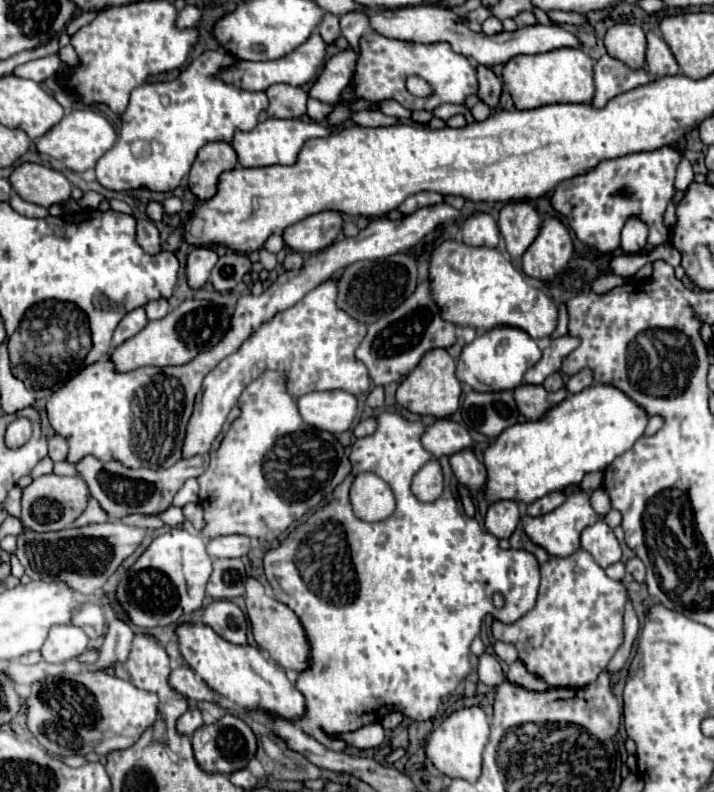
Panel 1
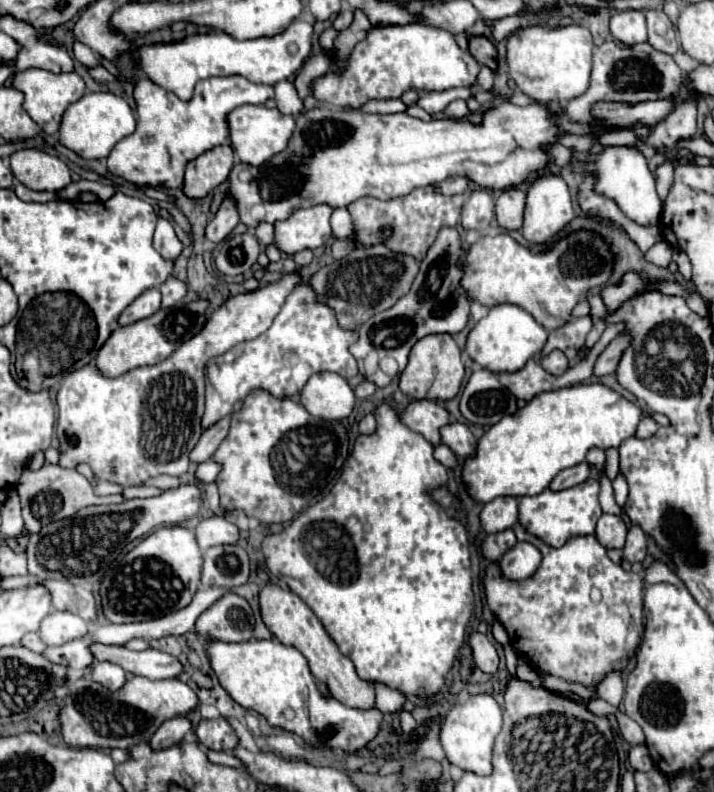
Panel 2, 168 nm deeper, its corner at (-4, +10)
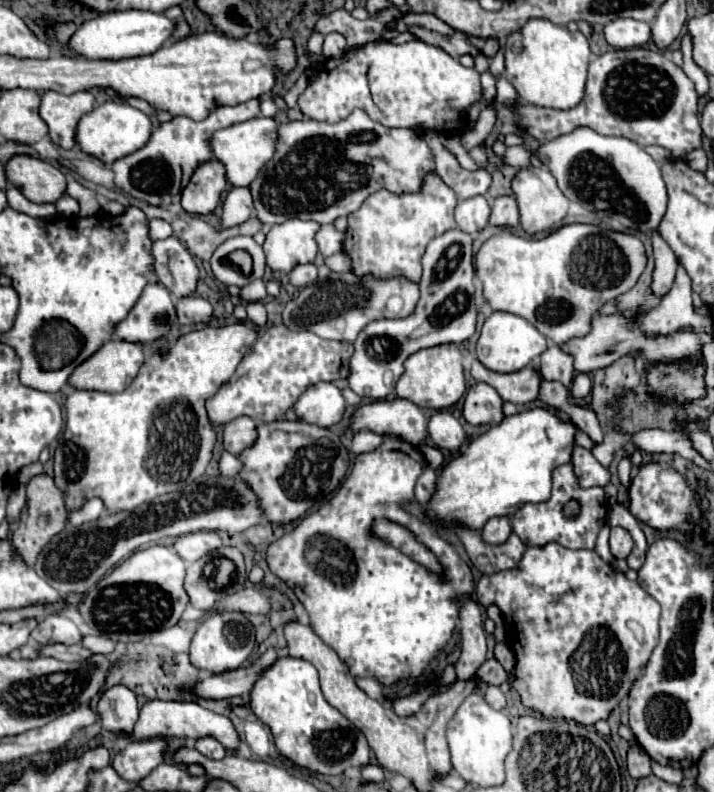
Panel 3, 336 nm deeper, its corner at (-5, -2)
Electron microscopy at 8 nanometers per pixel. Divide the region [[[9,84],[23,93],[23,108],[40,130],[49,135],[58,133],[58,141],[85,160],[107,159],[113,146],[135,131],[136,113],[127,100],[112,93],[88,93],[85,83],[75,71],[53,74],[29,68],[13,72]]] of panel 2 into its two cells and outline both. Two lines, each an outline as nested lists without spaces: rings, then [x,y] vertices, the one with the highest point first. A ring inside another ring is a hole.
[[[39,68],[13,72],[9,84],[14,90],[23,93],[23,108],[30,118],[37,123],[40,130],[49,135],[58,133],[63,113],[69,105],[77,102],[85,93],[86,85],[75,71],[69,73],[53,74]]]
[[[87,92],[63,113],[58,128],[58,141],[85,160],[102,161],[107,159],[113,146],[133,134],[135,128],[136,113],[129,107],[127,100],[112,93]]]

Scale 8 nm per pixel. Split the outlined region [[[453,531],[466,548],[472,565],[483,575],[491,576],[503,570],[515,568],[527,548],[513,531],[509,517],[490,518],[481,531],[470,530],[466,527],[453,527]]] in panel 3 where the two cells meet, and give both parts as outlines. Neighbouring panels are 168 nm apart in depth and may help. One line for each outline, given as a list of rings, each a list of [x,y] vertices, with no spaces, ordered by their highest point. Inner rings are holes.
[[[495,517],[484,524],[480,535],[486,544],[499,546],[506,542],[512,531],[509,517]]]
[[[453,527],[453,531],[466,548],[472,565],[483,575],[491,576],[515,568],[527,548],[514,531],[506,542],[499,546],[486,544],[481,538],[480,531],[466,527]]]

